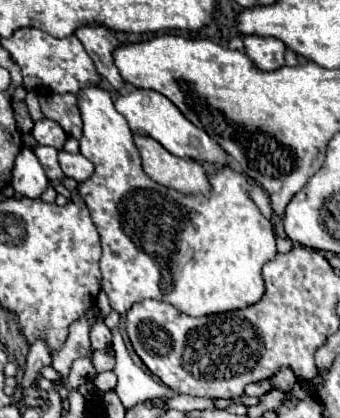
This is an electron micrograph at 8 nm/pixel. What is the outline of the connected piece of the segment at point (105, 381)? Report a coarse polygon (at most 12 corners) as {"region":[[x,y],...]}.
{"region":[[112,370],[98,372],[92,382],[98,390],[108,392],[116,386]]}

